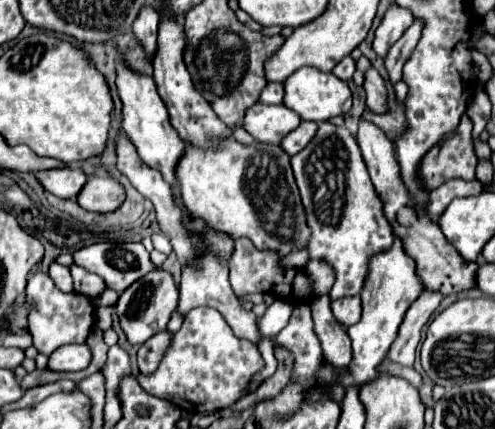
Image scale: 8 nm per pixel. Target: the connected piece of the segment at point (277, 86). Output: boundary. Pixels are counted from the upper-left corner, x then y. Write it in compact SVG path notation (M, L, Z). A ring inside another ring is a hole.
M270 82L260 94L260 102L264 104L280 104L282 100L284 100L284 82Z

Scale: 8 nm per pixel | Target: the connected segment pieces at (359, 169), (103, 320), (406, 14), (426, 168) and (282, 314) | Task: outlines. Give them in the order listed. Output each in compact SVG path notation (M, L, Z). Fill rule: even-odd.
M320 122L316 138L300 154L292 156L292 168L310 228L310 258L324 258L336 270L330 300L358 296L368 274L370 258L388 250L394 236L354 136L344 126Z
M100 306L98 310L96 310L96 326L100 328L100 330L108 330L108 328L112 328L112 306Z
M390 4L386 16L382 18L382 24L376 30L376 38L374 38L374 50L378 56L386 56L390 46L400 40L400 36L404 34L404 30L412 24L412 12L406 8L400 8L396 4Z
M464 114L458 128L442 136L442 140L426 152L418 166L418 178L426 190L434 190L452 178L474 180L476 164L478 158L472 142L472 120Z
M276 300L272 306L268 306L266 314L258 320L260 322L260 332L266 336L266 338L274 338L290 320L290 314L292 314L292 304L288 302L282 302L282 300Z

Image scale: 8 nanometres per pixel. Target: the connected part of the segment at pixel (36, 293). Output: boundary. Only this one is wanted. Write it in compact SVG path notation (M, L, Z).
M34 272L28 278L26 294L26 298L32 298L32 302L36 302L36 310L30 314L30 334L38 352L50 356L64 344L86 342L94 326L94 304L90 296L84 296L80 292L60 292L46 272Z

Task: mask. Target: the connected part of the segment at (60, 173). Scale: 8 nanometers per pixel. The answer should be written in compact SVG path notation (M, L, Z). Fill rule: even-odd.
M68 166L40 170L36 176L42 182L42 186L58 198L76 198L82 186L88 182L88 176L84 174L82 168L68 168Z

